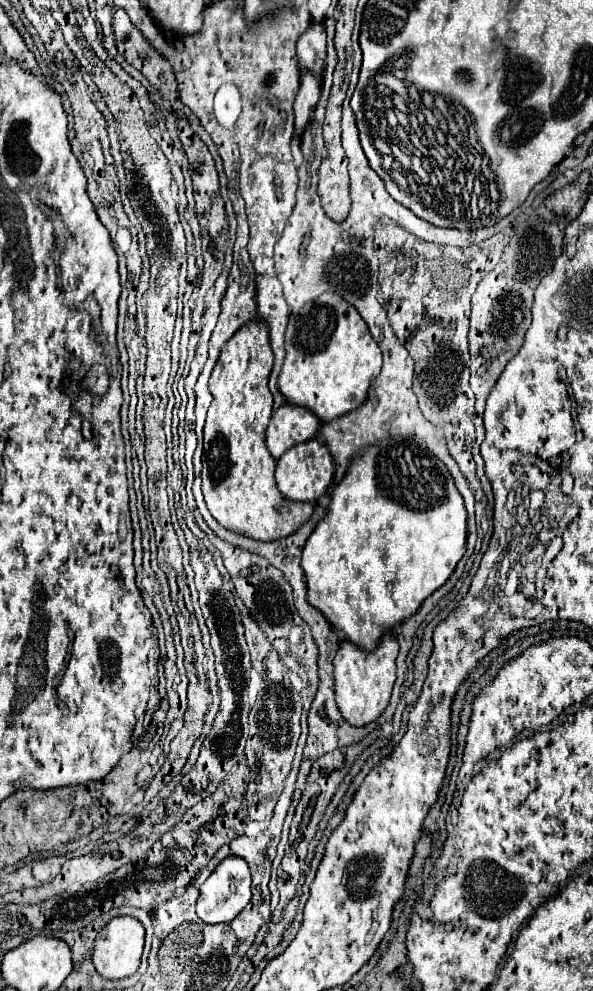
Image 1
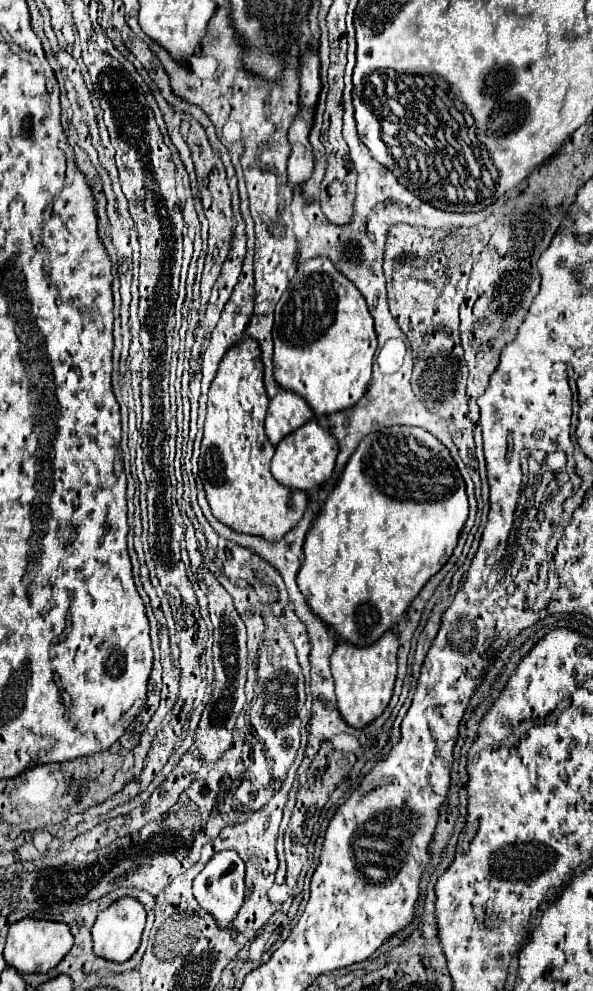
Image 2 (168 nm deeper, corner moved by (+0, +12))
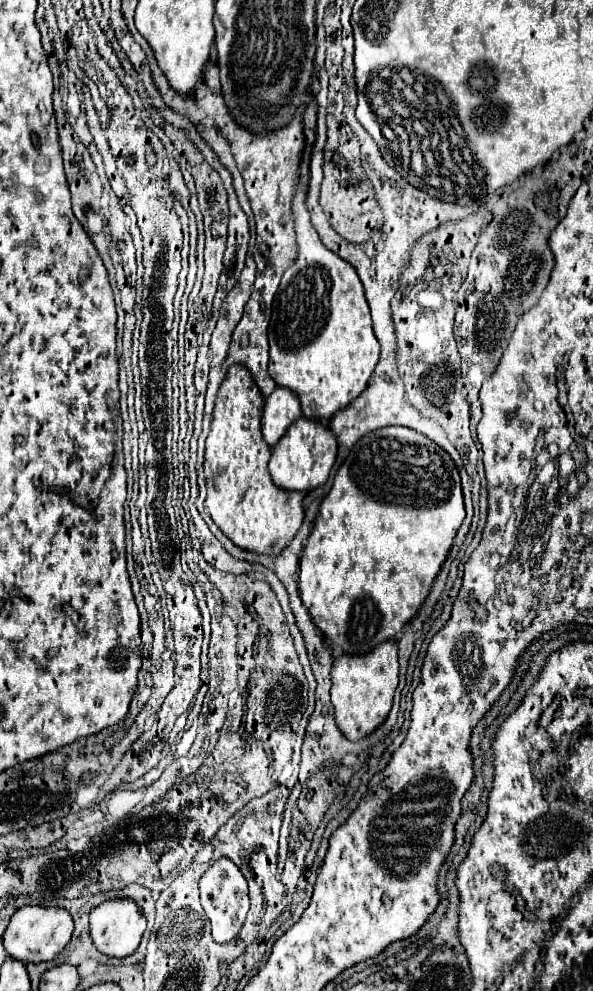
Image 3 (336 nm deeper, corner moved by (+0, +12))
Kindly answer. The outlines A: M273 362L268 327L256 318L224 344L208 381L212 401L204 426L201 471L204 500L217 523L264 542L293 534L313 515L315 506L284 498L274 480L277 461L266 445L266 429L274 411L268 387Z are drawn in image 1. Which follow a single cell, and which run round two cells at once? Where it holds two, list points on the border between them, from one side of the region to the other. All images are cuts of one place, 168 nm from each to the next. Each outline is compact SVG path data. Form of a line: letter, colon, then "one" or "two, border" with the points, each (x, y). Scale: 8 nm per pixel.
A: one

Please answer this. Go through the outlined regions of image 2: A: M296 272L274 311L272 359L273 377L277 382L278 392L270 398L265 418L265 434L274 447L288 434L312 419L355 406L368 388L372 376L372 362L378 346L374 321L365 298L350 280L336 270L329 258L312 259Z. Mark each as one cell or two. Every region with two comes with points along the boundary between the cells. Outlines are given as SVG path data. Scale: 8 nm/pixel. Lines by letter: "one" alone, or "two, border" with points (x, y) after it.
A: two, border (278, 387), (282, 386), (290, 389), (302, 397), (315, 417)

